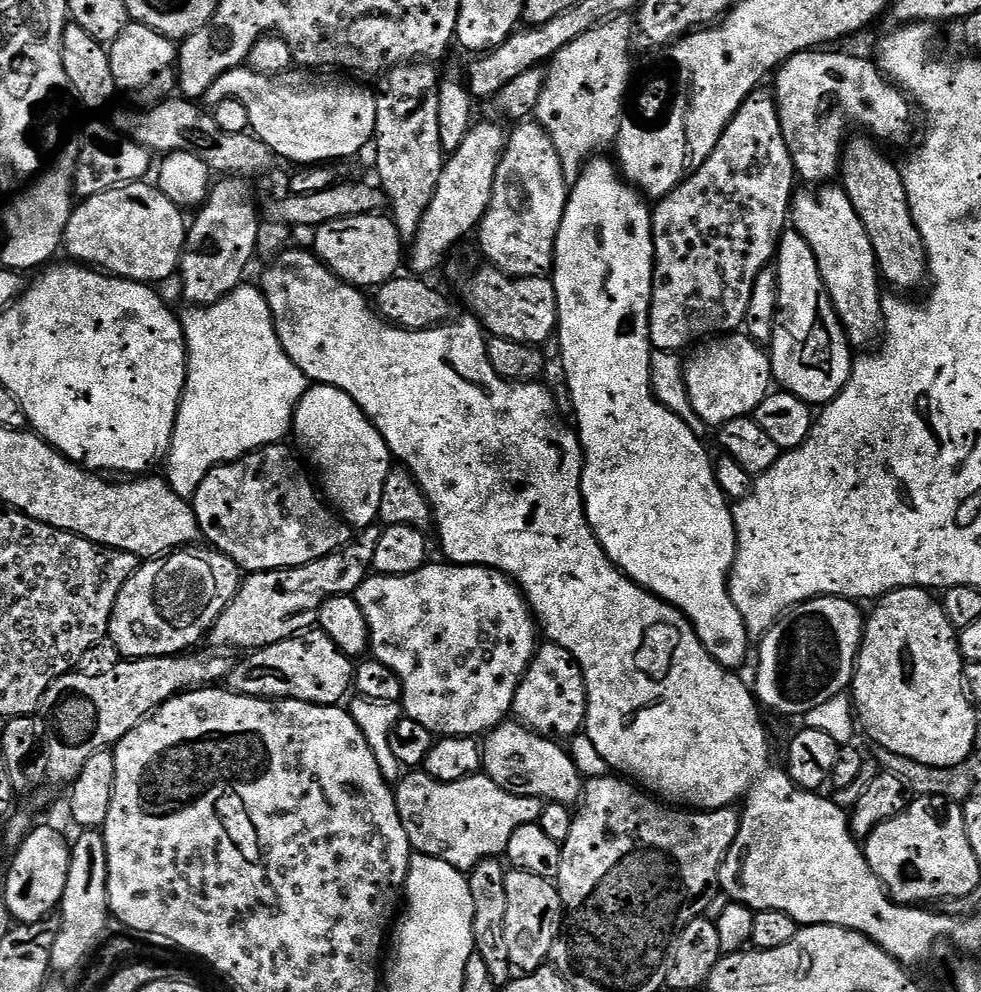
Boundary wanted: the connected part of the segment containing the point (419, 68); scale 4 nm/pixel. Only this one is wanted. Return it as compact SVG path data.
M413 62L410 64L402 64L399 68L394 68L391 72L387 73L387 75L379 81L379 83L381 82L380 88L377 87L375 89L378 118L376 119L374 149L376 148L376 172L380 175L380 181L378 181L378 184L382 189L390 208L392 204L392 209L390 209L392 221L398 226L401 237L404 238L411 238L416 235L418 226L422 222L422 216L426 214L426 210L430 206L430 198L434 198L434 190L438 186L438 178L442 174L446 159L446 153L443 146L440 144L440 139L438 138L438 90L440 89L442 76L441 73L436 73L436 67L437 65L432 62Z

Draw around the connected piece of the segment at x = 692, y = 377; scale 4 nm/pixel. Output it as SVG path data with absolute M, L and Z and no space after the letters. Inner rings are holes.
M724 334L719 338L709 339L701 343L692 354L692 357L687 357L684 366L684 381L686 390L690 394L690 406L694 406L698 418L702 418L705 426L712 426L712 424L719 426L734 418L752 416L756 407L770 395L774 377L769 353L761 345L754 343L747 334Z

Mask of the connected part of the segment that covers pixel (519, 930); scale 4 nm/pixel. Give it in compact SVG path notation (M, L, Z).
M519 870L506 871L506 947L510 950L510 962L513 969L527 974L545 967L546 961L551 957L552 947L560 937L564 922L564 903L560 900L560 890L553 881L538 878L538 874L521 872Z

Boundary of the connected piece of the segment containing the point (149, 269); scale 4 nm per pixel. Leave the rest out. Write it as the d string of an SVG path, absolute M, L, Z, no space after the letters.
M137 182L123 184L121 188L111 188L102 194L83 197L73 207L70 222L66 222L63 251L69 252L73 261L97 270L103 270L109 276L121 276L123 280L136 280L140 284L159 285L159 280L168 280L177 275L180 259L184 253L184 242L188 239L185 213L155 183Z

